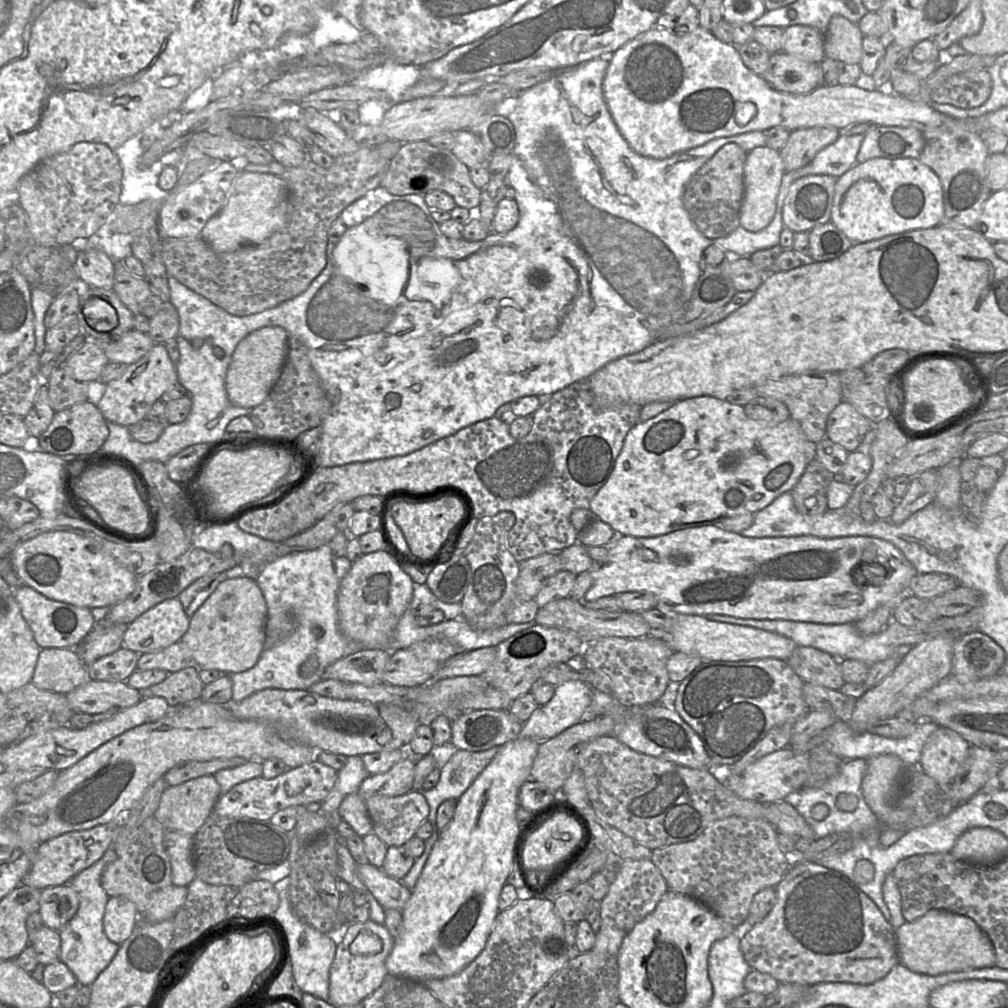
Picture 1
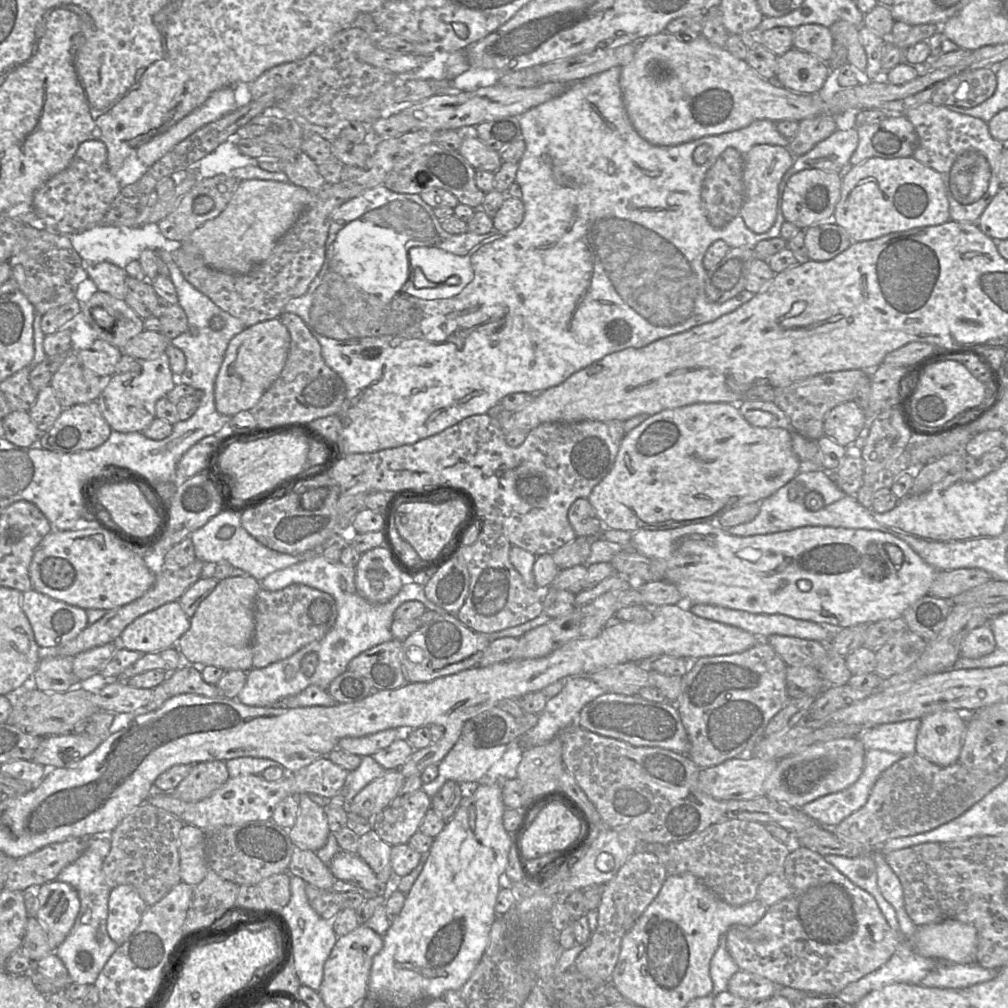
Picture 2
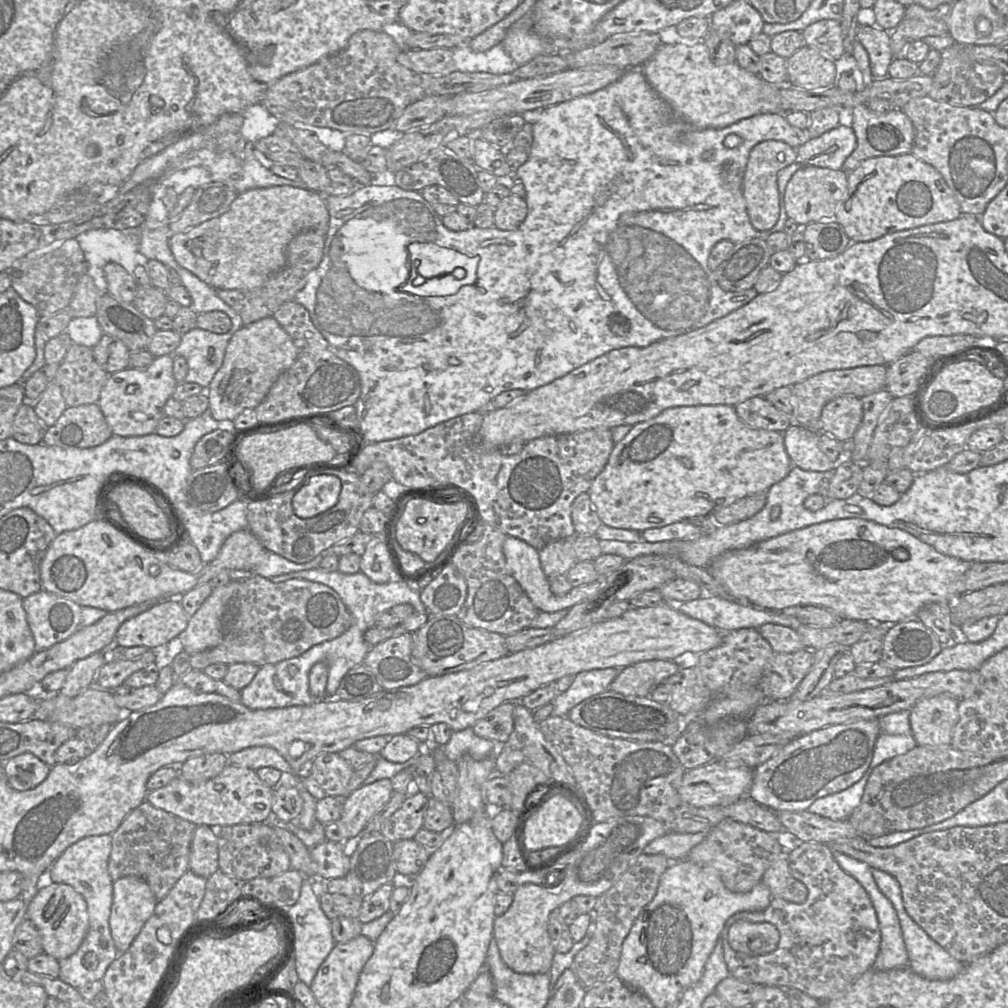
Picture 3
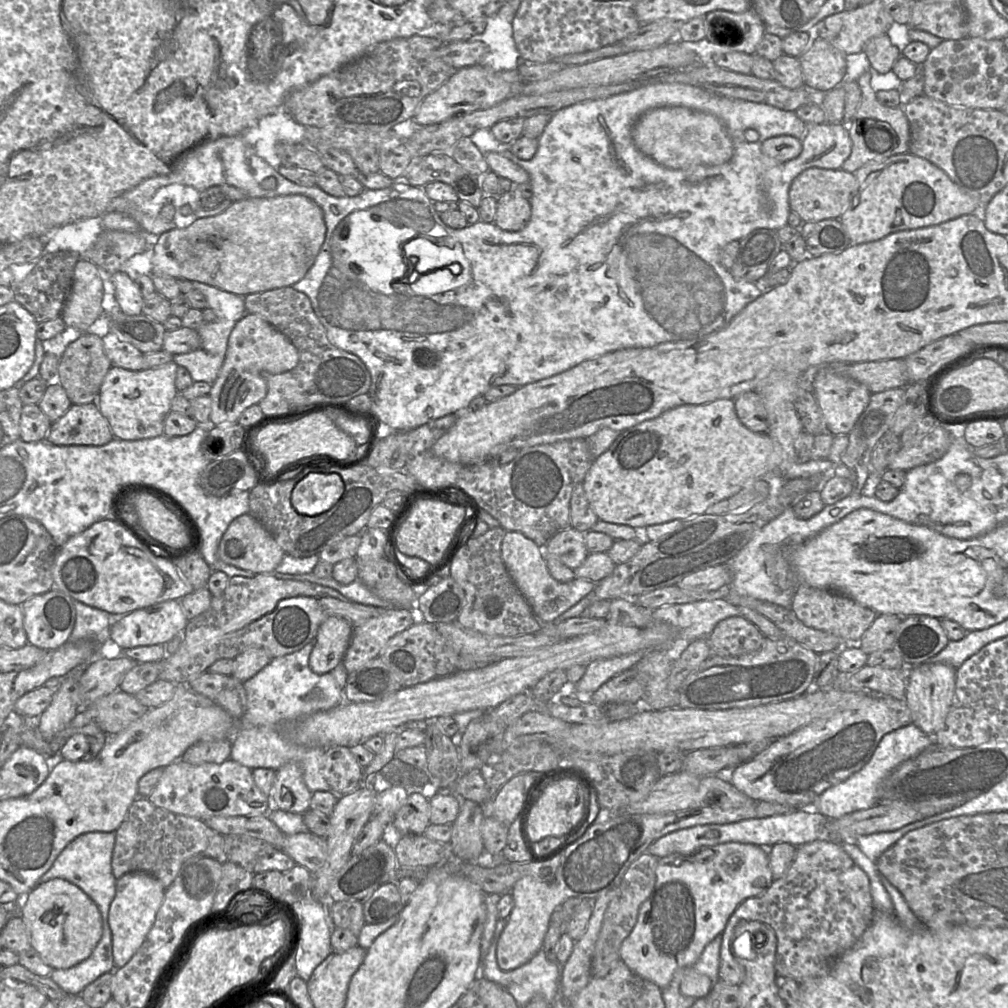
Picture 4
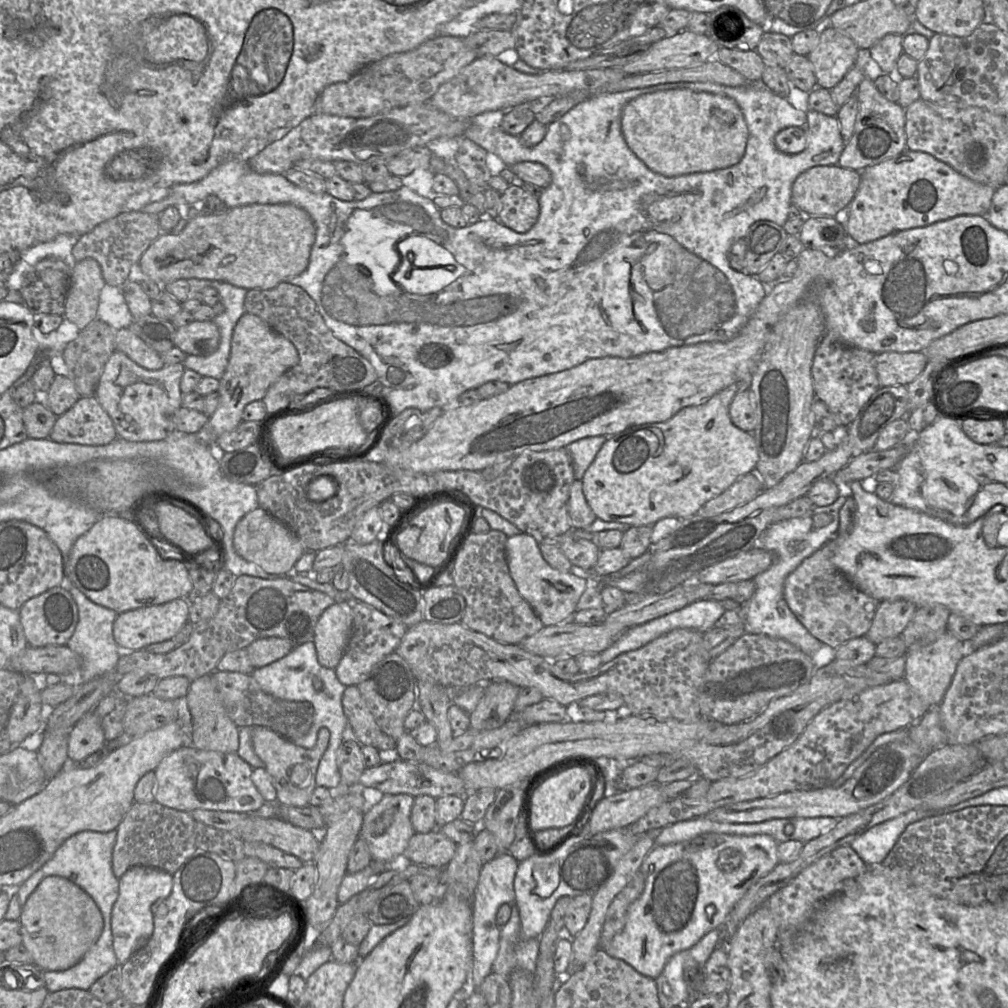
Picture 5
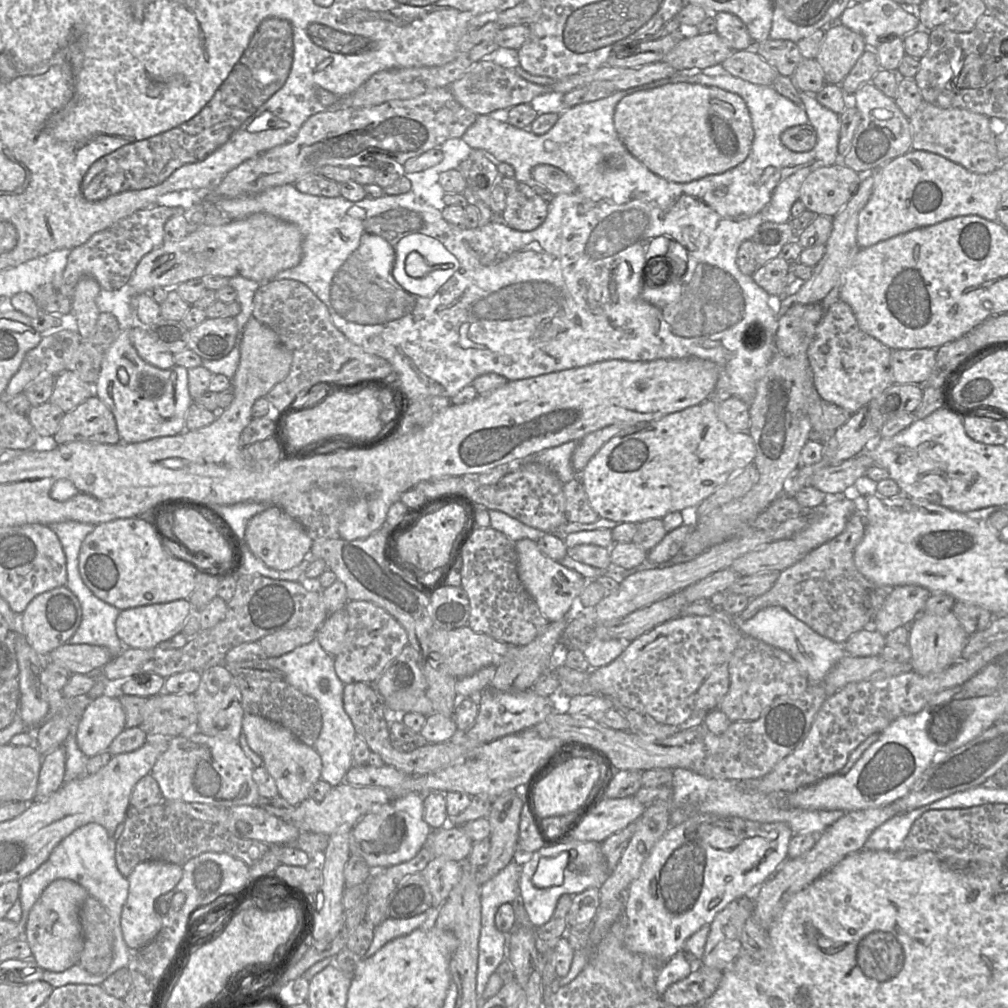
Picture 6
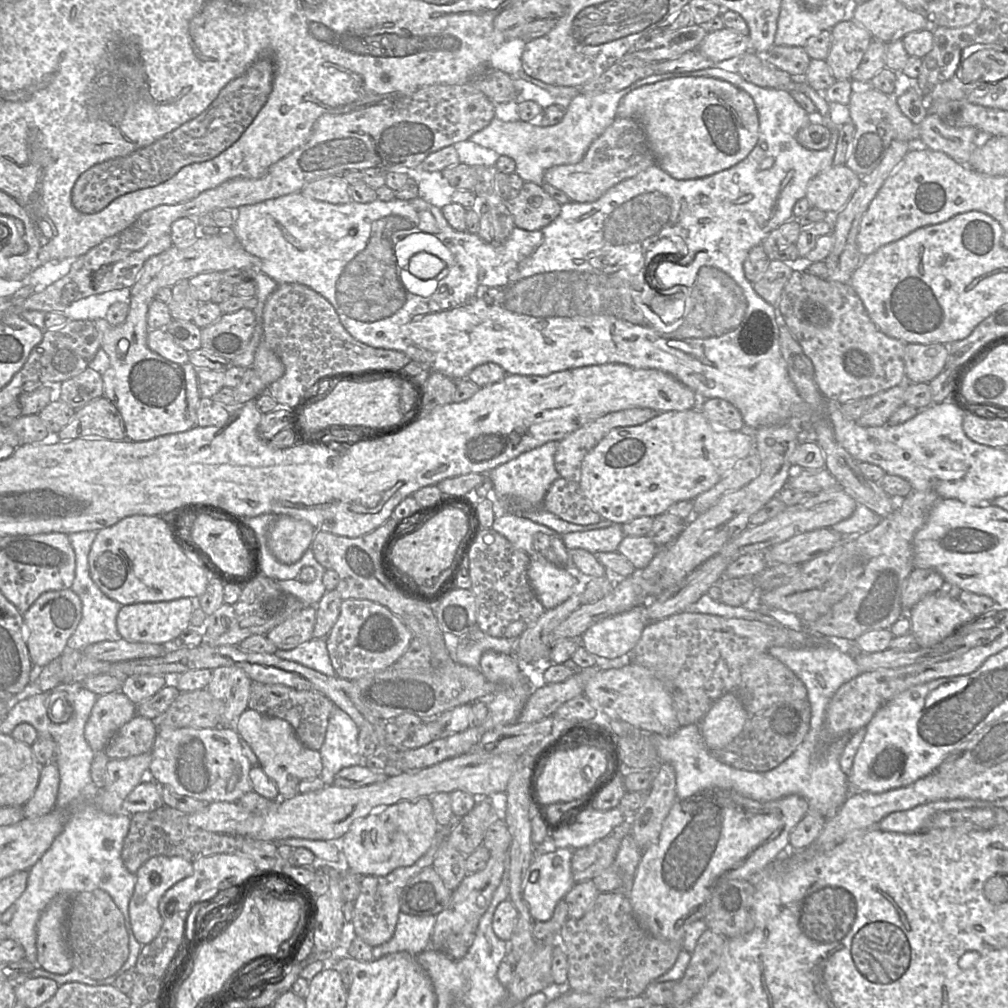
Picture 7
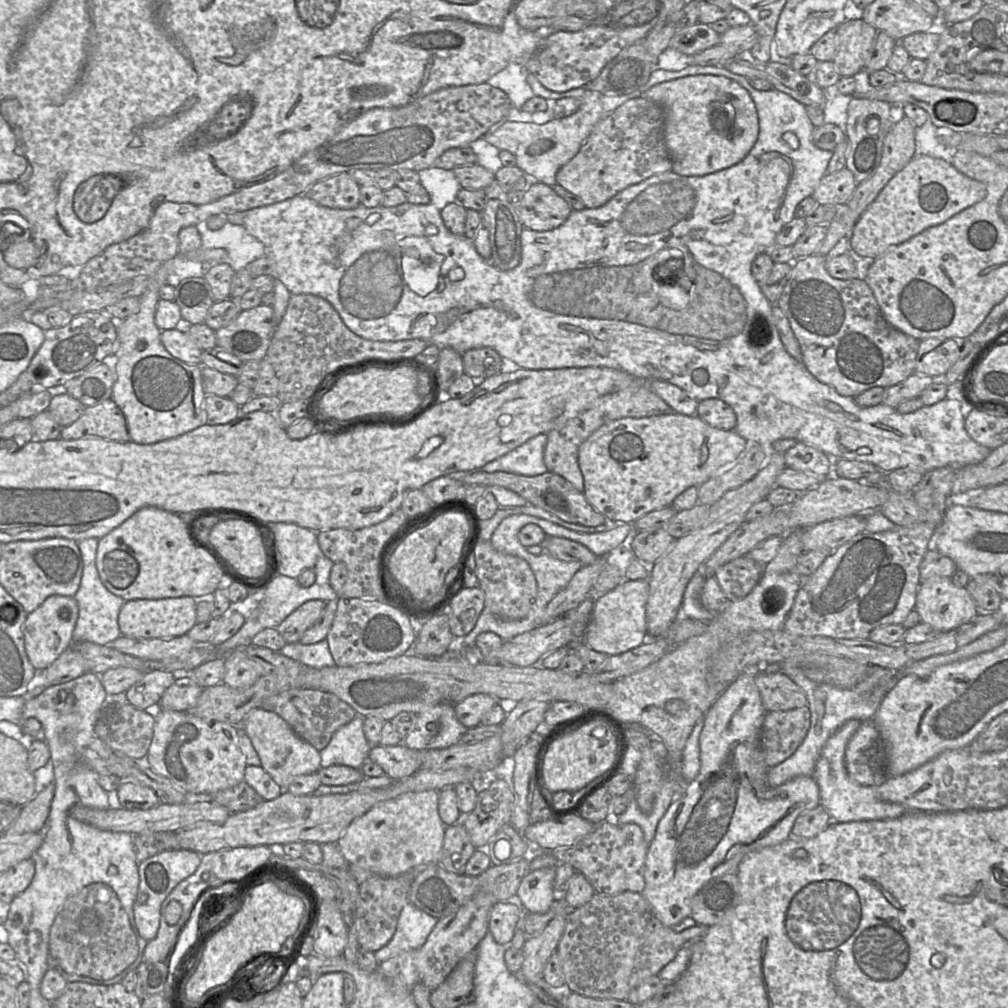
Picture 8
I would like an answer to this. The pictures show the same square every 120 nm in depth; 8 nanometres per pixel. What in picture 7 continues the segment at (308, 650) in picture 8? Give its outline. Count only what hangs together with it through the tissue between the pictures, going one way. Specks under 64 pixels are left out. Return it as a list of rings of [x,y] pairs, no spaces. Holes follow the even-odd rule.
[[[312,638],[291,650],[278,649],[275,655],[300,663],[327,676],[336,676],[325,638]]]

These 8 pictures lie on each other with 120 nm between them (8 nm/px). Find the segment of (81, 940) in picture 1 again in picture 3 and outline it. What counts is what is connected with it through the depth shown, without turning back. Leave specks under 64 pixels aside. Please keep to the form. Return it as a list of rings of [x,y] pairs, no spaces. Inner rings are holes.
[[[110,834],[82,838],[69,846],[46,873],[47,881],[72,886],[84,897],[88,906],[89,928],[82,944],[73,955],[59,960],[58,978],[74,988],[82,988],[87,983],[102,980],[108,967],[118,956],[109,925],[114,883],[108,871],[111,850]]]

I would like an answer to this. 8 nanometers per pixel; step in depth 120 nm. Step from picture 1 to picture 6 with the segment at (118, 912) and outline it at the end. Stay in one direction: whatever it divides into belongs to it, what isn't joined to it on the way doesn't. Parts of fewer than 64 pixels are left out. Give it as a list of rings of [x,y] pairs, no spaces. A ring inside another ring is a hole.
[[[165,861],[140,862],[128,876],[129,893],[121,914],[121,929],[127,946],[140,950],[153,941],[162,927],[162,917],[155,910],[156,899],[175,888],[183,875],[182,866]]]

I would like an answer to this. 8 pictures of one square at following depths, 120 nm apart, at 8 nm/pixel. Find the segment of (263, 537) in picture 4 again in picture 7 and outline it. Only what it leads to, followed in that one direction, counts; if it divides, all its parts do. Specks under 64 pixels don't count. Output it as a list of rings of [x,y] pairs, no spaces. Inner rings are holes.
[[[288,515],[269,525],[268,547],[281,563],[294,564],[311,547],[316,529],[307,521]]]

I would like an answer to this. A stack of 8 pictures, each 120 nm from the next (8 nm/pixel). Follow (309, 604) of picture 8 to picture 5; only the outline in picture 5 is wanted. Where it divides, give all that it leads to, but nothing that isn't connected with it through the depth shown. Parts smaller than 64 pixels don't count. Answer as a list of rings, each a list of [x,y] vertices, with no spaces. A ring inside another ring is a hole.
[[[267,637],[253,641],[245,649],[256,669],[285,657],[294,647],[292,642],[285,638]]]

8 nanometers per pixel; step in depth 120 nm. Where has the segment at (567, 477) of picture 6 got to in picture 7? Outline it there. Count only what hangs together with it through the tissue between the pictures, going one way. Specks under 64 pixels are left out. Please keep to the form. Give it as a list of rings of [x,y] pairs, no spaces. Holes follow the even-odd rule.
[[[559,441],[547,442],[498,465],[488,472],[493,483],[494,496],[500,501],[506,513],[520,514],[534,511],[536,507],[543,506],[543,499],[547,491],[553,482],[560,477],[554,461],[558,446]]]

